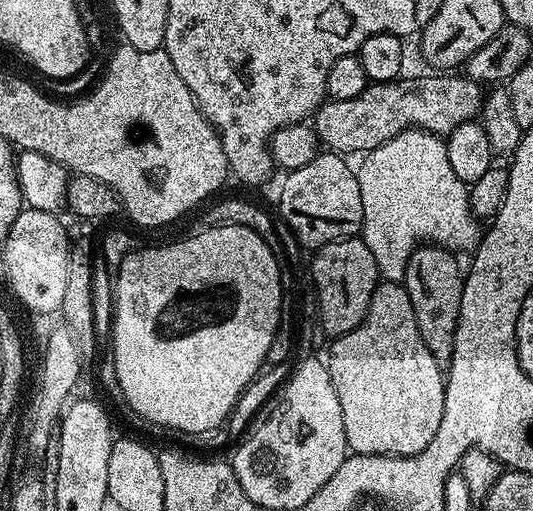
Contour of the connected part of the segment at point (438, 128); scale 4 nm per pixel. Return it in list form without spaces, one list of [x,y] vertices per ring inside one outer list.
[[[464,76],[425,77],[414,77],[413,83],[406,80],[374,82],[366,85],[364,92],[350,102],[322,102],[311,119],[311,125],[317,131],[318,143],[334,154],[350,156],[356,150],[368,152],[379,148],[379,144],[387,144],[387,140],[405,130],[425,130],[429,134],[448,136],[480,115],[482,83],[472,82]]]

